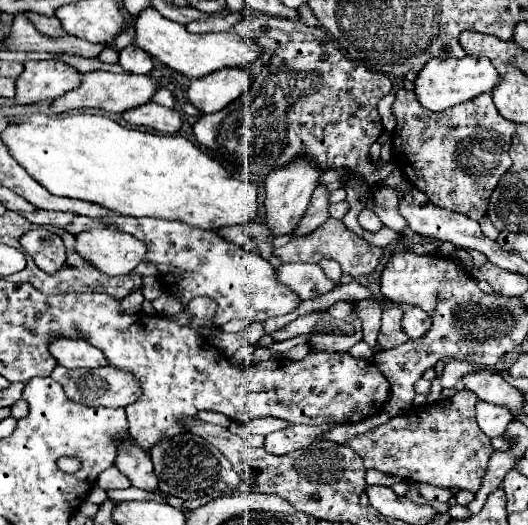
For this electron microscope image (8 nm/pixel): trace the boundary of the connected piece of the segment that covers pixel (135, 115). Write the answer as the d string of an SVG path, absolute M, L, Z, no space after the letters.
M154 101L150 103L144 103L136 109L130 109L126 113L122 113L124 121L132 123L132 125L144 125L144 127L150 127L154 131L160 131L160 133L176 133L182 125L182 119L180 119L180 113L176 109L168 109L168 107L162 107Z

